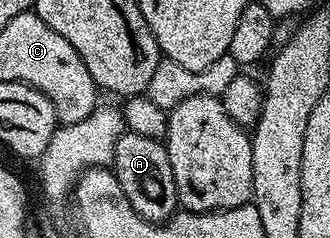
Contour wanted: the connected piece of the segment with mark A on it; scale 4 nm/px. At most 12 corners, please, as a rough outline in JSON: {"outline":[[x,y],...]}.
{"outline":[[125,132],[113,173],[147,222],[166,222],[179,197],[167,147]]}

